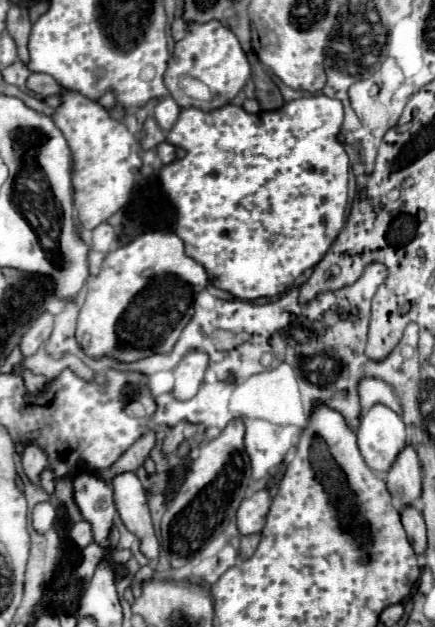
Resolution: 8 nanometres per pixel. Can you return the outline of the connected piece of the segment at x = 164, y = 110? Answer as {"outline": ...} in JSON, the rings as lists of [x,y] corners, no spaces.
{"outline":[[[171,97],[161,99],[155,107],[155,119],[163,131],[169,131],[175,125],[179,113],[181,113],[181,107]]]}

